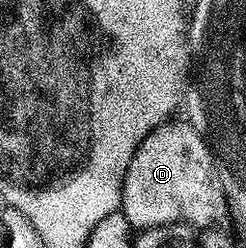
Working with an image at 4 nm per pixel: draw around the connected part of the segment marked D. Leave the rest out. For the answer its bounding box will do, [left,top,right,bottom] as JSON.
[120,118,229,229]

